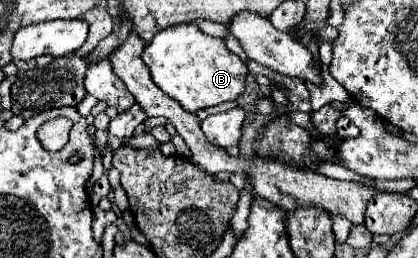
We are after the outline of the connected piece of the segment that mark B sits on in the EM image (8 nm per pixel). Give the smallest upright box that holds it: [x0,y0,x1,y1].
[141,23,247,113]

